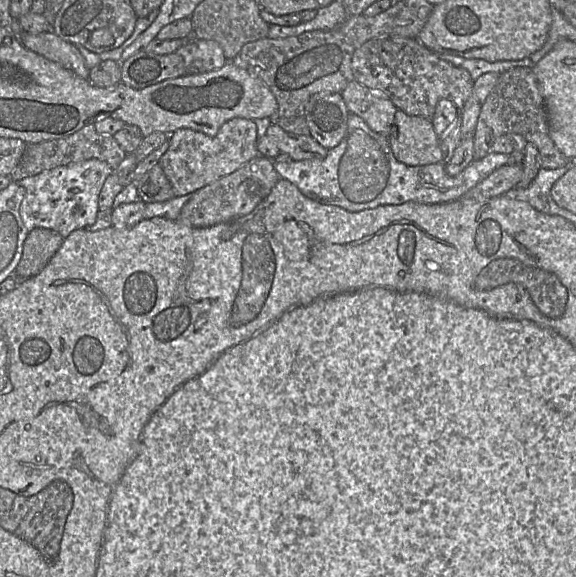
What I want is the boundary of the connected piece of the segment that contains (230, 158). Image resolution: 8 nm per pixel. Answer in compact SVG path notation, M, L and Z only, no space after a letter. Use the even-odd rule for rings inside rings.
M233 118L227 121L213 137L189 128L181 128L169 134L169 140L170 146L158 164L170 181L175 196L192 194L233 173L258 156L256 123L245 118Z

